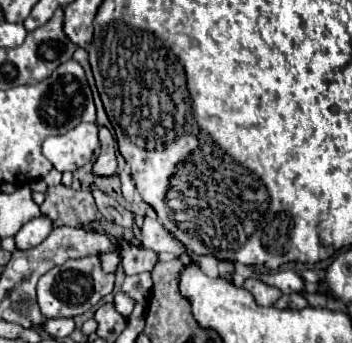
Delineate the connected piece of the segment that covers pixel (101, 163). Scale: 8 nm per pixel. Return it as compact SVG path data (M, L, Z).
M99 127L99 141L101 141L101 153L93 165L95 175L113 175L117 171L117 159L115 159L115 141L107 127Z

